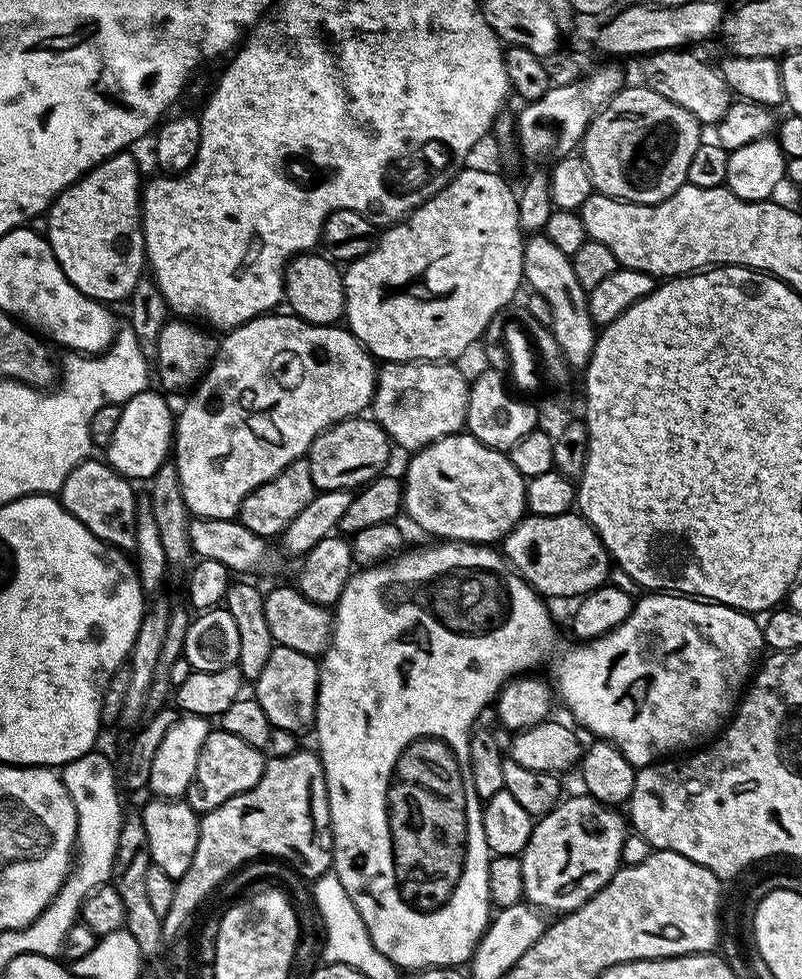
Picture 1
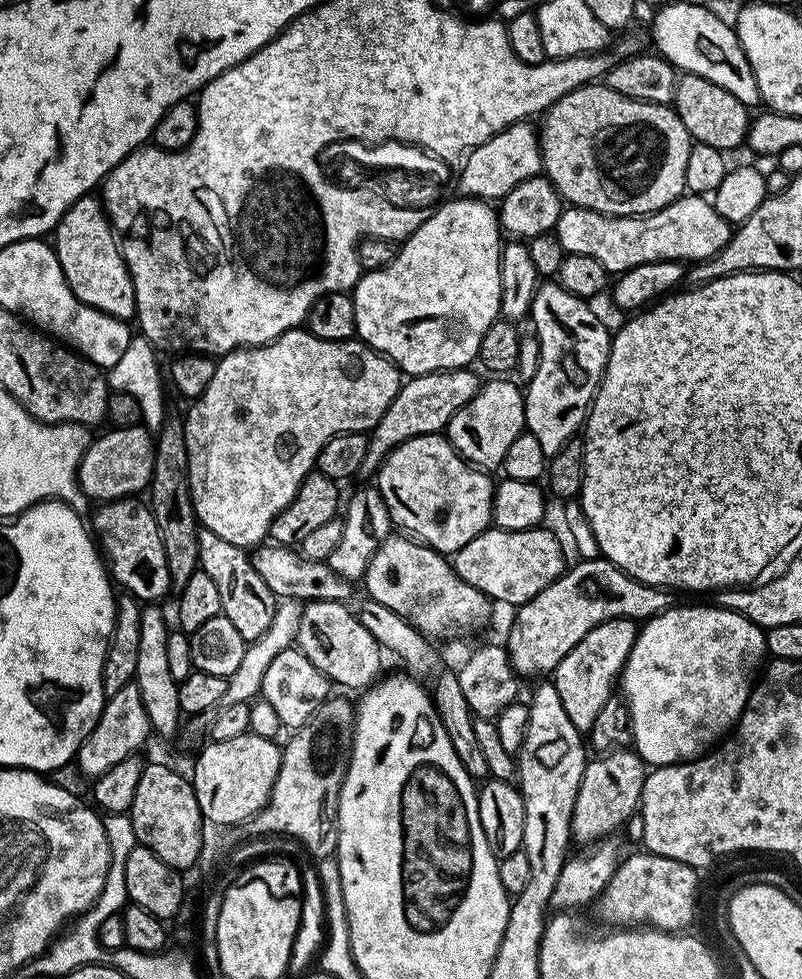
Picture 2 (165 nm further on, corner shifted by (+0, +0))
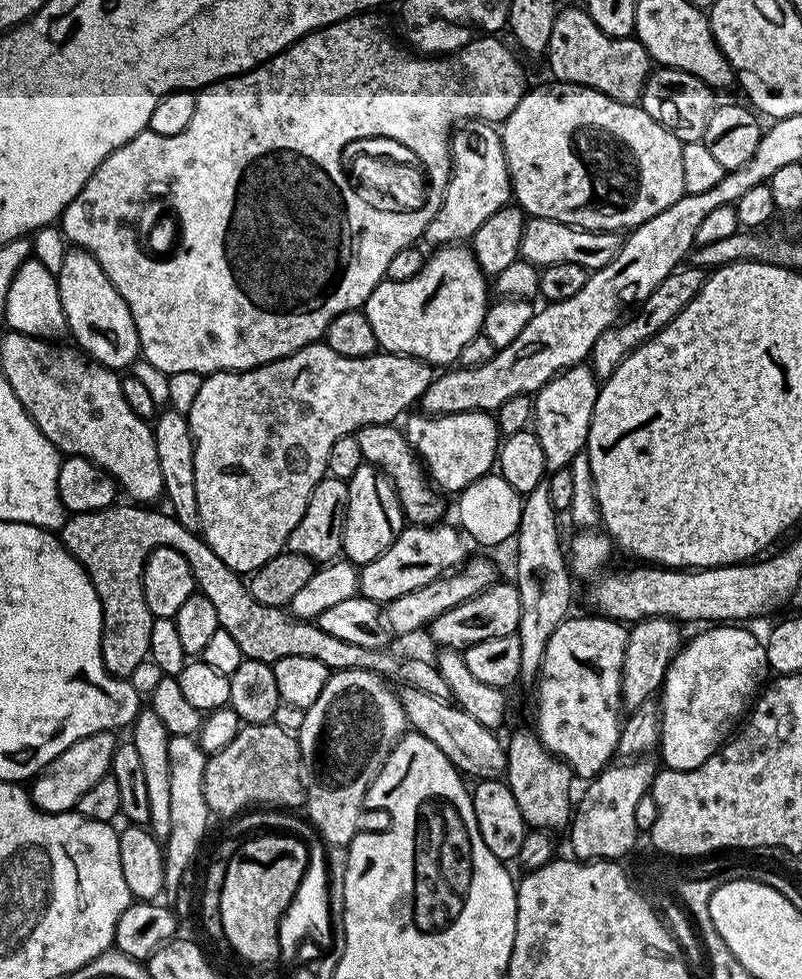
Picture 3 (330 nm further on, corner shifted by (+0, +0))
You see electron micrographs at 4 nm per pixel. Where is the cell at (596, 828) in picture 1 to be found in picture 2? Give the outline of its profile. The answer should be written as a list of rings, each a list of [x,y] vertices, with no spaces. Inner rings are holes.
[[[616,748],[599,755],[594,761],[587,761],[571,816],[573,841],[580,846],[590,846],[611,837],[619,827],[621,829],[639,807],[647,773],[644,760],[628,748]]]

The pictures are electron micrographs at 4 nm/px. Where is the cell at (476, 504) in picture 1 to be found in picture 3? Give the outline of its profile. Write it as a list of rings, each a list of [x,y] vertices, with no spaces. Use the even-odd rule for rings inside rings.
[[[395,423],[371,424],[359,428],[354,435],[365,461],[371,467],[383,472],[396,487],[405,517],[413,525],[431,526],[443,517],[440,515],[444,512],[445,497],[430,483],[430,477],[423,463],[418,459],[416,451],[408,444],[408,437],[396,427]]]

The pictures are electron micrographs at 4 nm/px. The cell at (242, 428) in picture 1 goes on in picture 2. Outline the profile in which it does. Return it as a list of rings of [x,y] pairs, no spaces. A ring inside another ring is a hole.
[[[303,327],[292,328],[290,331],[284,332],[270,344],[259,344],[256,348],[237,348],[225,356],[219,357],[215,363],[214,376],[210,378],[204,392],[191,401],[192,409],[189,410],[188,417],[184,416],[182,420],[186,450],[189,456],[189,493],[192,495],[195,517],[203,527],[209,528],[214,534],[218,534],[218,537],[224,538],[226,542],[233,543],[236,547],[252,550],[265,543],[274,518],[282,510],[286,510],[286,506],[290,506],[290,502],[298,494],[302,482],[316,468],[318,454],[330,438],[334,438],[340,432],[371,433],[382,418],[382,414],[386,414],[390,402],[394,402],[402,383],[402,372],[386,356],[379,354],[359,339],[330,342],[318,338]]]

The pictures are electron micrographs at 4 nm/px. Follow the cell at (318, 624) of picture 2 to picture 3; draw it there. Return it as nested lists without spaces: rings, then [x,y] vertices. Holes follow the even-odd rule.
[[[407,686],[401,687],[398,695],[400,704],[408,715],[409,725],[421,736],[430,738],[430,742],[434,742],[434,746],[438,746],[438,750],[442,750],[442,754],[446,754],[446,758],[450,758],[453,766],[465,777],[476,776],[477,781],[498,780],[507,773],[508,754],[493,729],[470,718],[470,714],[466,714],[466,710],[462,710],[451,699],[436,698],[420,689]]]

